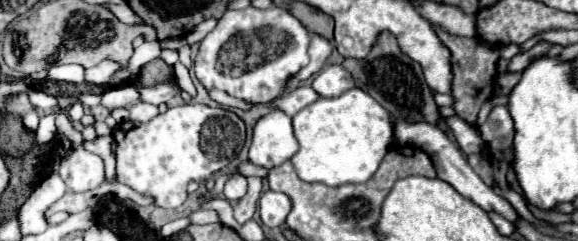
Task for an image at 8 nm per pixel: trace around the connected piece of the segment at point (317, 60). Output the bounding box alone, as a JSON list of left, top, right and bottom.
[295,35,333,81]

